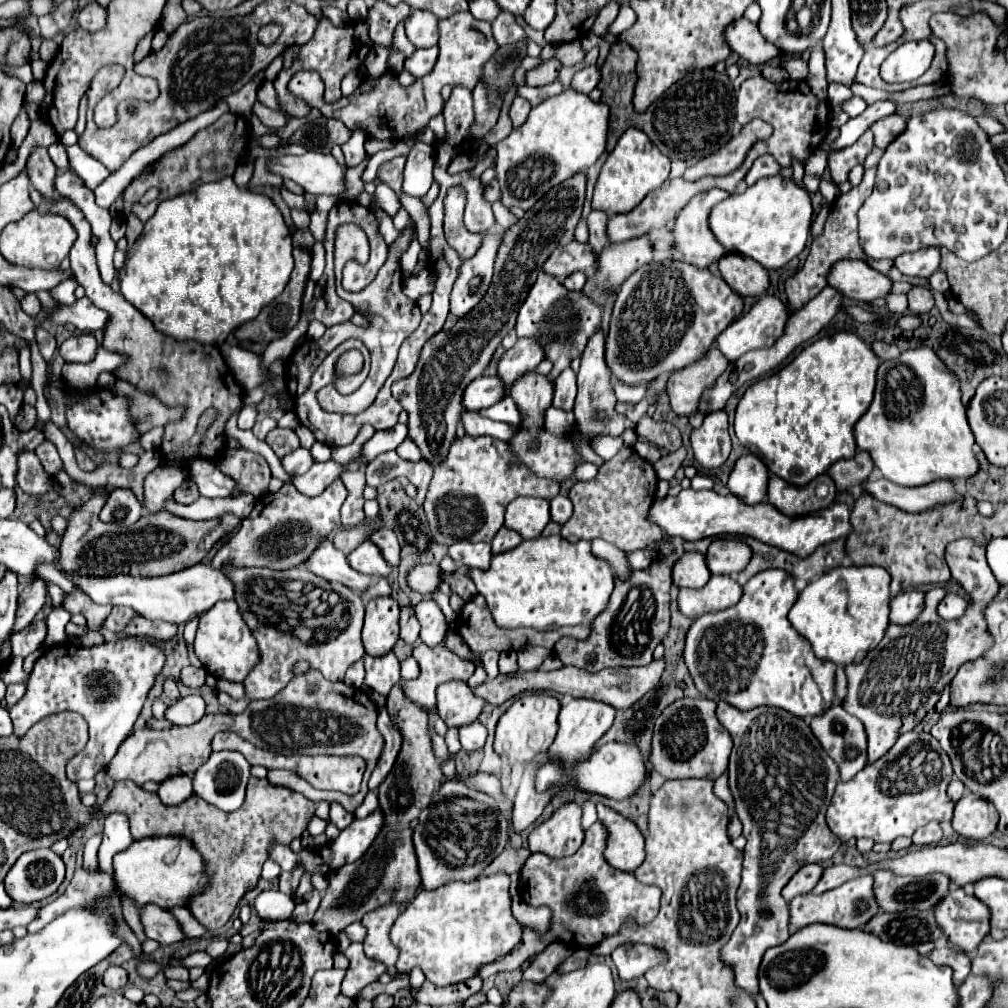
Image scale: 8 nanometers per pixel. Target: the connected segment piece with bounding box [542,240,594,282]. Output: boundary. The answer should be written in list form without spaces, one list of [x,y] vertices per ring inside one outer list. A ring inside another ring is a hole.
[[[576,240],[554,250],[554,254],[542,266],[546,274],[558,278],[560,282],[568,278],[572,272],[578,272],[578,270],[586,272],[592,268],[594,268],[594,254],[586,248],[586,244],[580,244]]]

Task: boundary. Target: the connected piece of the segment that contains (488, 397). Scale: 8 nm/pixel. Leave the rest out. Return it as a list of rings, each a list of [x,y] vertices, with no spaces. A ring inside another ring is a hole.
[[[484,376],[484,378],[474,380],[466,388],[462,404],[464,404],[466,410],[482,410],[482,408],[494,406],[506,394],[508,394],[508,390],[498,376]]]

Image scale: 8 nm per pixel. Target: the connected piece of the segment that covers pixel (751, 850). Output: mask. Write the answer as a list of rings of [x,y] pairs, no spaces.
[[[718,702],[716,716],[720,724],[734,738],[734,750],[730,754],[730,790],[736,800],[736,814],[744,826],[744,836],[748,840],[744,848],[744,868],[742,868],[742,884],[738,890],[738,910],[742,914],[738,928],[734,930],[730,942],[722,950],[722,958],[732,964],[736,974],[736,986],[754,994],[758,990],[758,966],[768,948],[780,946],[790,938],[788,922],[788,902],[782,898],[782,888],[794,876],[798,868],[812,862],[830,860],[840,848],[842,842],[830,834],[830,828],[824,820],[826,808],[838,784],[838,766],[824,752],[820,742],[814,738],[810,726],[802,718],[794,718],[790,712],[778,708],[754,708],[750,712],[742,712],[726,702]]]

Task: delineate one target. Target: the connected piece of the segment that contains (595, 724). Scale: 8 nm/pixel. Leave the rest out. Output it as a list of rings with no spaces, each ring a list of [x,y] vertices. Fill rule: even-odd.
[[[574,698],[568,704],[562,706],[560,716],[558,716],[558,736],[554,744],[550,746],[548,754],[562,754],[562,758],[582,758],[590,754],[594,744],[606,734],[606,730],[614,722],[614,708],[606,702],[596,702],[596,700],[586,700],[586,698]]]

